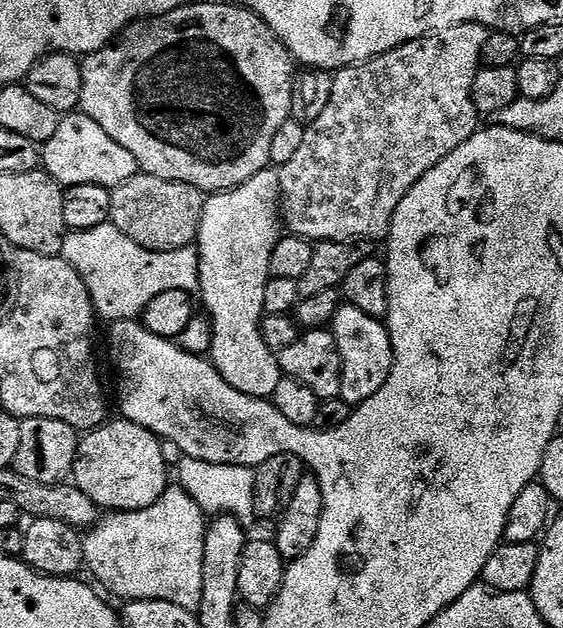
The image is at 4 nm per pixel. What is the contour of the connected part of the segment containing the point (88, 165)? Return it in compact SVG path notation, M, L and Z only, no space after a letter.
M69 113L62 118L55 137L43 144L41 162L44 170L62 188L103 185L112 189L139 171L135 157L131 157L131 153L127 153L119 141L111 141L111 137L107 137L107 132L100 125L95 125L91 117L80 113Z

